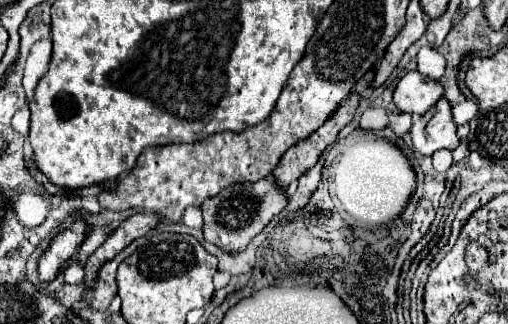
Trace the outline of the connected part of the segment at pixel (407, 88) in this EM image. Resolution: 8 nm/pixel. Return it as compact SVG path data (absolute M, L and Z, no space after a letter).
M407 72L393 92L393 102L401 112L425 114L441 96L443 88L437 80L421 76L419 72Z

